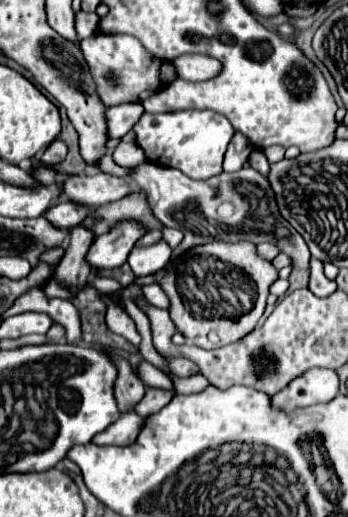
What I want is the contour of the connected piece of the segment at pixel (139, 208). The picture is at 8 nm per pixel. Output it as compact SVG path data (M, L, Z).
M137 190L137 194L127 194L125 198L117 200L117 202L109 202L103 204L95 210L89 212L89 216L81 222L81 226L85 230L91 230L93 236L101 236L107 234L107 230L111 230L115 224L121 222L151 222L145 228L147 230L163 230L163 222L151 218L151 208L147 202L147 194L143 190Z

